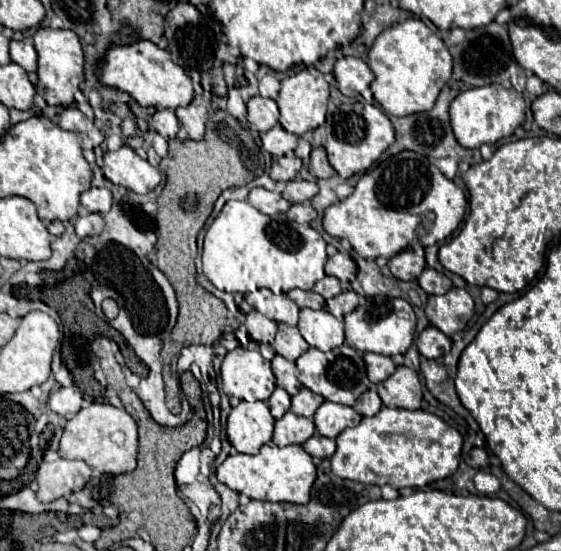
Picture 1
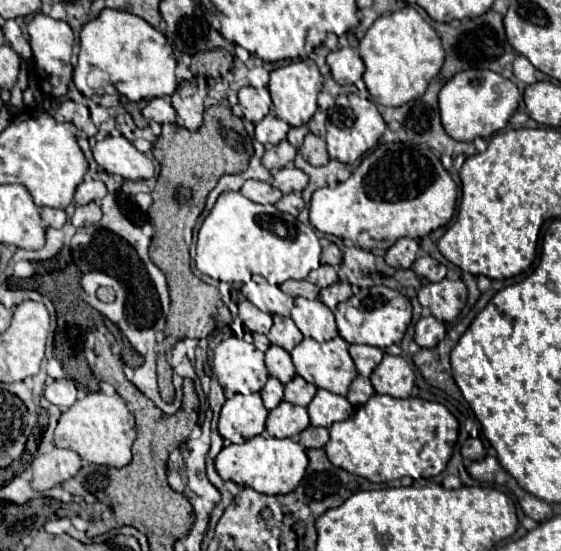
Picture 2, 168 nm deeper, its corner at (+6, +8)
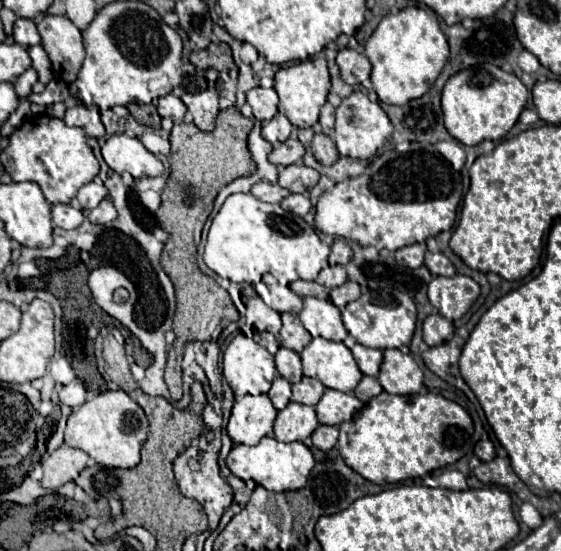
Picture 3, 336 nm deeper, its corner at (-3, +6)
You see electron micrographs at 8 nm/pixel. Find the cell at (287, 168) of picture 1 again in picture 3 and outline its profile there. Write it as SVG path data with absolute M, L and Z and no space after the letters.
M292 136L284 144L274 146L274 150L270 152L270 162L276 166L290 166L296 164L302 156L304 156L304 146L300 144L298 138Z

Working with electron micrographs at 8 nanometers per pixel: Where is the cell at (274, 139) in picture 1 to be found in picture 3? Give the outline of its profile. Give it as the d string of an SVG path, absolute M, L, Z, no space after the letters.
M276 114L272 120L262 124L262 136L270 142L270 144L278 144L284 142L292 132L292 124L284 114Z

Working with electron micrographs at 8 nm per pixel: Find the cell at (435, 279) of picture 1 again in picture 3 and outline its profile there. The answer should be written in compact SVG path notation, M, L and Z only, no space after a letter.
M428 252L426 254L426 266L434 276L454 276L456 274L454 264L442 252L436 252L436 254Z

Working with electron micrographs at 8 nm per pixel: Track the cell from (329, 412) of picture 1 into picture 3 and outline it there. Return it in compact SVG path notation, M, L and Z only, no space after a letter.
M328 388L322 400L316 404L316 416L320 424L338 426L346 420L352 420L352 416L360 412L362 406L364 404L354 394L346 394L346 392Z

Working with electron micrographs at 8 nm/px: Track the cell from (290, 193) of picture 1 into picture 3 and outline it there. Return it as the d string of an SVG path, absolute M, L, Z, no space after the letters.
M290 164L290 166L280 168L278 184L290 192L306 194L316 186L318 178L320 174L314 168L308 168L304 164Z

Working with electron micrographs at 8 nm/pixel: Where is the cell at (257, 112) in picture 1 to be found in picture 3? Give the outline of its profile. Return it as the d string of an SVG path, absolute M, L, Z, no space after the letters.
M252 88L246 92L246 100L256 120L270 120L278 112L278 94L274 88Z

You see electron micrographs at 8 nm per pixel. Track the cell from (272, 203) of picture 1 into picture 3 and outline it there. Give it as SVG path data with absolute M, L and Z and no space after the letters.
M260 182L260 184L254 184L252 190L250 190L258 200L262 202L280 202L282 198L286 198L290 192L286 188L282 188L280 184L272 184L272 182Z

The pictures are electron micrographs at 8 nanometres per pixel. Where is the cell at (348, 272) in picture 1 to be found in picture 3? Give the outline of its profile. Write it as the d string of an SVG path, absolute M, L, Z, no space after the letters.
M336 240L330 250L330 264L340 264L346 266L352 258L352 248L344 240Z

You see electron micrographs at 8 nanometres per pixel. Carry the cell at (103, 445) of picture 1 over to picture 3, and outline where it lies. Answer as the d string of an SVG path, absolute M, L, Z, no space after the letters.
M108 390L78 406L66 426L66 444L84 450L92 460L108 468L134 468L140 462L140 448L146 440L148 420L144 410L124 392Z

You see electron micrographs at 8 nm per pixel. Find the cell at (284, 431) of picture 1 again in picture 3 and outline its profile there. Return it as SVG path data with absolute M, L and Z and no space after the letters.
M290 402L278 412L274 422L274 436L280 442L302 442L318 428L318 418L312 406Z

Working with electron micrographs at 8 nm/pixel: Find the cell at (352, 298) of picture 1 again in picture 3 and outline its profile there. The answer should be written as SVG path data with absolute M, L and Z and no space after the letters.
M346 282L346 284L342 284L342 286L338 286L338 288L334 288L332 292L330 292L330 300L342 310L348 302L352 302L352 300L356 300L356 298L360 298L360 286L356 284L356 282Z

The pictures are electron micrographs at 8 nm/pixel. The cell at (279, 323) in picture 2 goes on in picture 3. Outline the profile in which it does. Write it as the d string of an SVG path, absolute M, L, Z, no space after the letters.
M282 314L282 330L280 330L280 344L294 352L302 352L304 346L312 340L310 332L302 326L300 318L294 314Z

